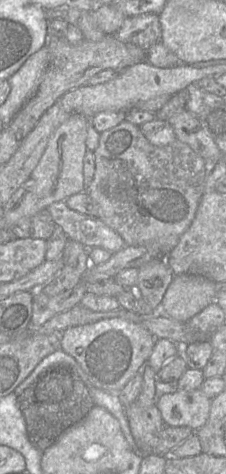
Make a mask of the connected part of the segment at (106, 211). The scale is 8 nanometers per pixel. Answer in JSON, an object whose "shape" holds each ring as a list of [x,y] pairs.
{"shape":[[[126,120],[100,133],[98,147],[93,153],[95,172],[86,193],[98,206],[98,218],[115,230],[126,246],[144,246],[158,252],[160,257],[167,256],[195,218],[205,192],[205,160],[178,139],[163,147],[151,144],[140,126]]]}

